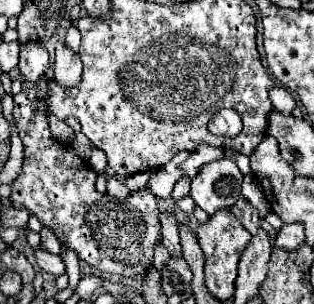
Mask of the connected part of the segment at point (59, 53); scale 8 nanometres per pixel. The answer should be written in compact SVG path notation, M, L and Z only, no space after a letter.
M56 44L54 80L62 88L72 88L82 80L82 62L66 44Z

